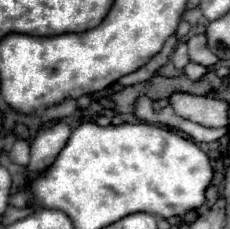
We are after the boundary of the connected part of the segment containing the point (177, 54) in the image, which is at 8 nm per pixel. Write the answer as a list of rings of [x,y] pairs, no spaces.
[[[180,40],[178,42],[178,46],[176,46],[176,50],[174,50],[174,56],[172,56],[172,62],[174,62],[174,66],[178,68],[178,70],[182,70],[186,64],[188,64],[188,46],[186,46],[186,42],[184,40]]]

